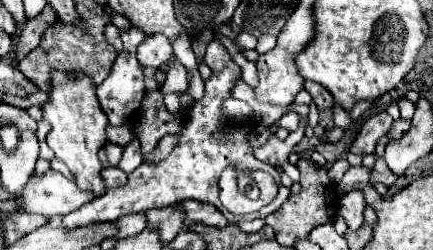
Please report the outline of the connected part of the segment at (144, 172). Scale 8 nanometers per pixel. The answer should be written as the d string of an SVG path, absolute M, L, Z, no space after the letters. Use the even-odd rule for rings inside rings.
M218 40L210 42L210 46L206 50L206 56L204 56L204 62L210 66L212 76L206 80L204 96L200 100L196 100L188 108L188 112L186 112L188 120L186 120L186 124L184 124L184 128L180 132L178 144L172 150L172 154L160 164L142 162L134 172L128 174L128 182L124 186L110 188L110 190L106 190L104 196L94 198L92 202L80 206L76 212L66 214L62 218L64 228L78 228L78 226L88 226L88 224L96 224L96 222L114 222L114 220L118 220L118 218L122 218L126 214L136 214L136 212L146 212L146 210L152 210L152 208L162 208L162 206L174 204L176 200L182 202L182 200L188 200L188 198L214 204L234 224L238 224L242 220L262 218L266 214L272 214L274 210L278 210L284 204L284 200L290 196L290 190L280 184L280 174L272 166L266 166L266 164L262 164L262 168L266 172L272 172L272 176L276 178L276 182L280 186L278 196L268 206L264 206L256 214L249 213L244 216L236 216L236 214L230 214L220 204L220 200L218 200L218 178L220 178L220 172L228 164L236 164L236 168L244 168L244 132L252 132L254 122L234 124L234 122L228 122L222 116L224 100L228 100L232 96L232 88L234 88L236 80L240 80L242 70L230 58L230 54L222 48L222 44ZM216 132L220 132L222 138L214 138Z

